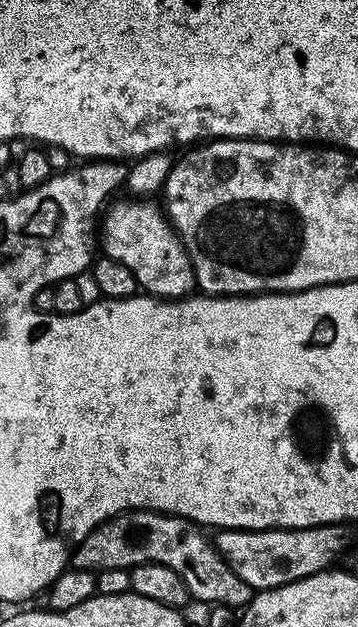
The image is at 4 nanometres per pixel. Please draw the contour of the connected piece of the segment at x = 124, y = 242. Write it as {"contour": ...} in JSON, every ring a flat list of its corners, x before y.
{"contour":[[128,199,129,201,119,201,111,210,108,208,101,217,101,245,102,252,106,256,117,259,117,263,125,263,129,271,137,279,140,290,144,294,152,297,162,297,164,299,178,299,190,297,196,292,195,272,191,269,191,260,187,254,187,249,183,246,183,241,179,234,167,219,167,214,162,208,154,205,151,199]]}

